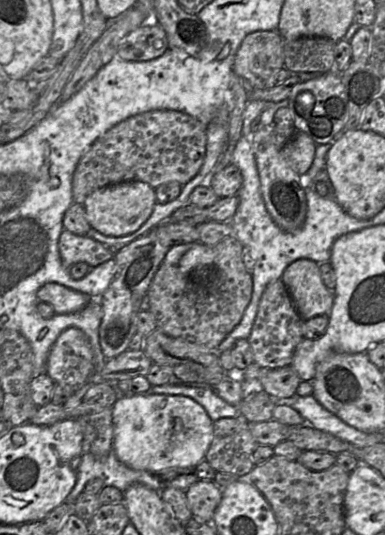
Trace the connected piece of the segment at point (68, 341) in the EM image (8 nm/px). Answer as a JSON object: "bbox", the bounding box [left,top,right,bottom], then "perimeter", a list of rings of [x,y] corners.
{"bbox":[45,327,94,392],"perimeter":[[[75,327],[64,330],[53,344],[46,363],[45,373],[59,385],[66,385],[77,392],[89,383],[94,373],[94,358],[85,333]]]}

